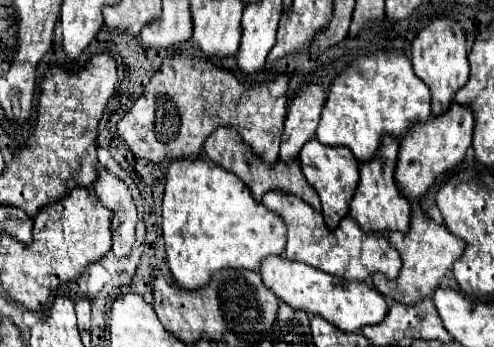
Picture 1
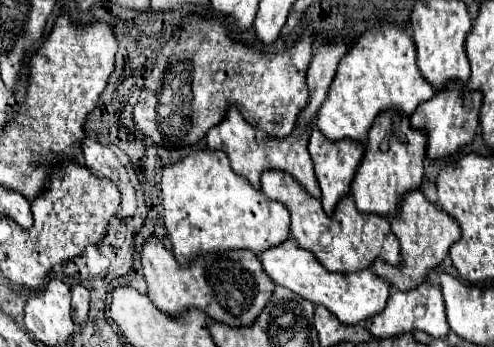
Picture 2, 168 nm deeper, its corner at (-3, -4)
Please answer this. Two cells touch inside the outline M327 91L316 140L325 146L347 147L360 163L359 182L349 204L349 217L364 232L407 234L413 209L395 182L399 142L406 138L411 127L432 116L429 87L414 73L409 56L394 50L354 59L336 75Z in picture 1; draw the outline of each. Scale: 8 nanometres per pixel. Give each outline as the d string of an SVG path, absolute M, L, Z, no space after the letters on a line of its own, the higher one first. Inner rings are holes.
M396 50L363 55L354 59L353 63L336 75L327 91L327 99L315 133L316 140L325 146L347 147L360 165L375 158L383 139L391 137L400 142L406 138L411 127L427 121L432 116L429 87L414 73L409 56Z
M391 137L383 139L379 153L370 162L360 165L360 177L349 204L349 217L359 224L360 230L387 235L390 232L407 234L410 229L412 204L397 189L395 170L398 161L399 141Z

